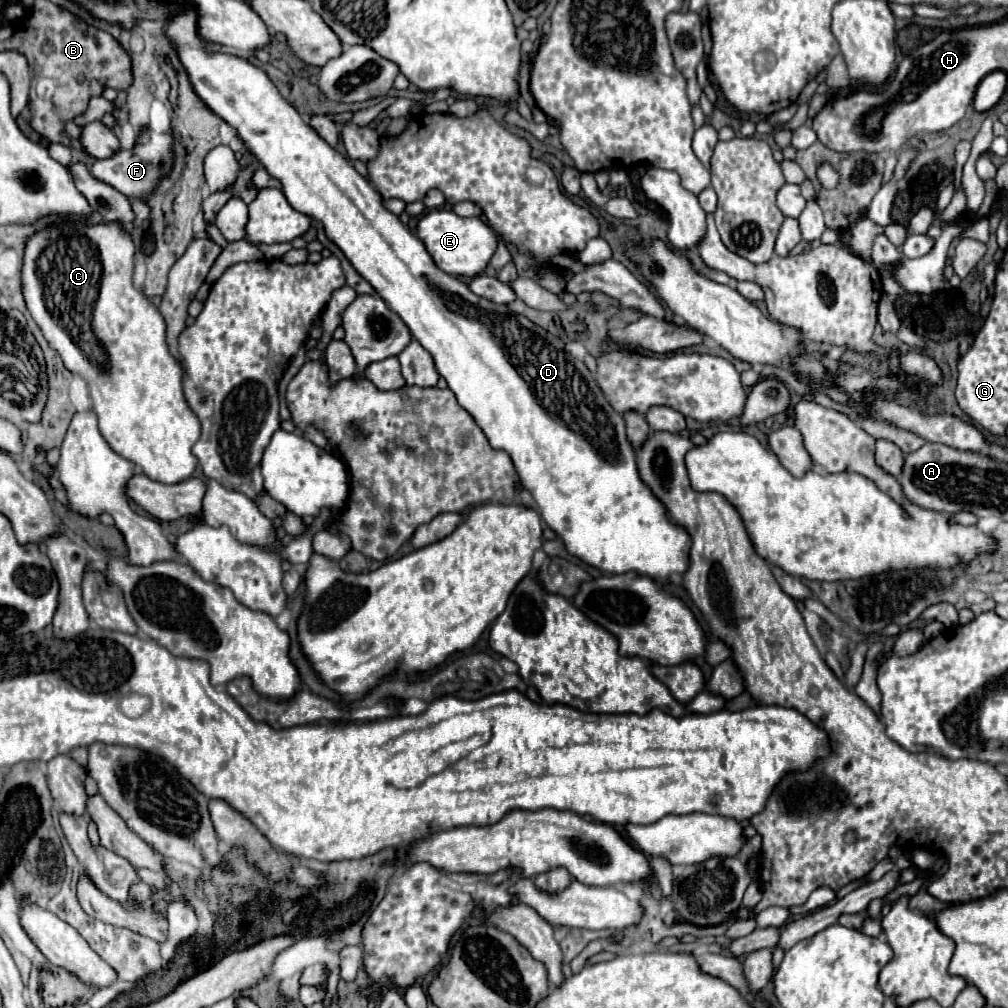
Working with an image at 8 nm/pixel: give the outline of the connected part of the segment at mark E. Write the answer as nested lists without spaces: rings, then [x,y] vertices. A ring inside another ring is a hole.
[[[432,209],[426,215],[422,215],[416,225],[416,237],[426,245],[434,263],[442,271],[464,277],[476,277],[478,273],[482,273],[498,245],[494,231],[482,219],[478,217],[464,219],[458,217],[454,211],[444,211],[444,209]]]

